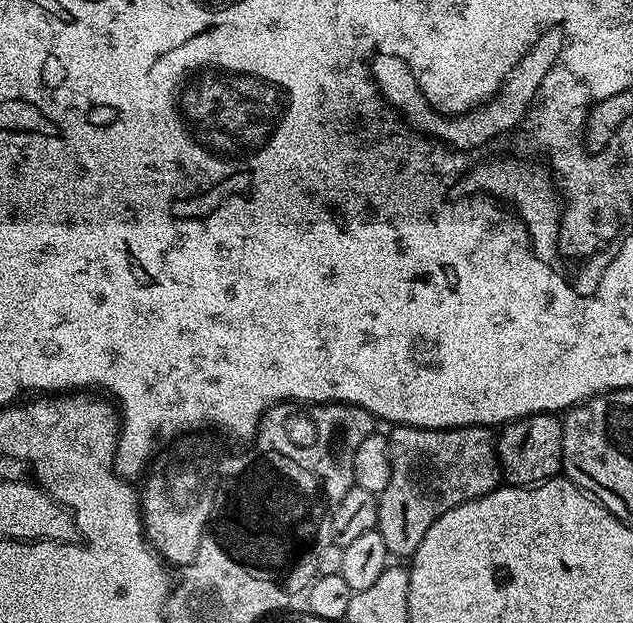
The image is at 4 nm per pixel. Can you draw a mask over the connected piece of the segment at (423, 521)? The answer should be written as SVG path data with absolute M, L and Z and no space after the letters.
M397 425L386 436L391 474L388 486L378 494L377 528L392 558L410 559L417 547L421 547L425 531L429 531L445 511L500 488L499 447L496 434L481 425L460 429Z

